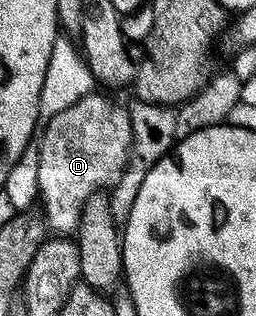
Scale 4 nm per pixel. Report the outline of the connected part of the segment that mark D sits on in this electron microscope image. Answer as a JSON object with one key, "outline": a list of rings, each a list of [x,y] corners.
{"outline":[[[93,92],[56,114],[40,135],[40,212],[51,233],[69,237],[77,231],[82,212],[97,191],[114,187],[126,170],[132,147],[130,113],[100,92]]]}

